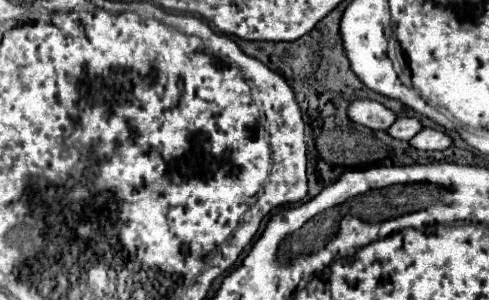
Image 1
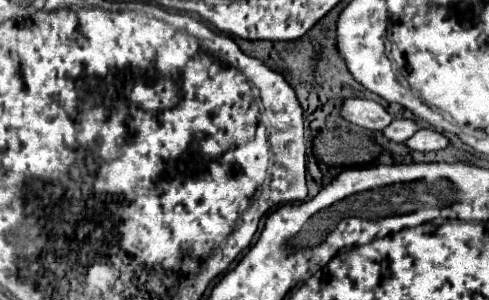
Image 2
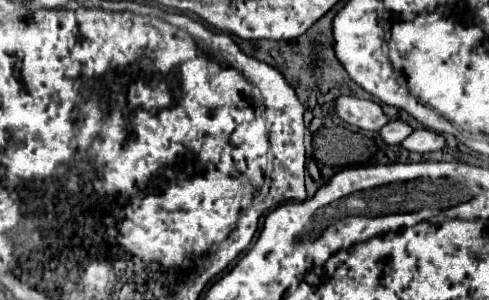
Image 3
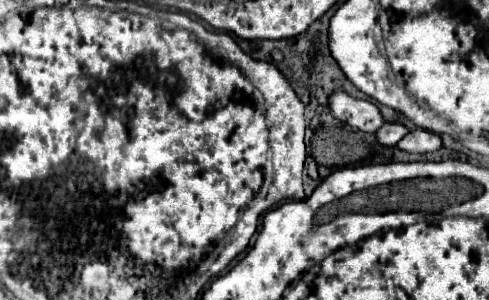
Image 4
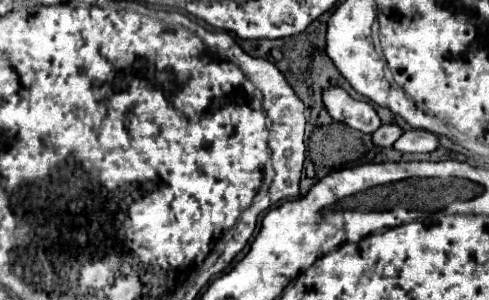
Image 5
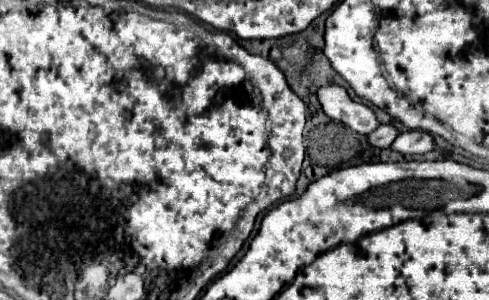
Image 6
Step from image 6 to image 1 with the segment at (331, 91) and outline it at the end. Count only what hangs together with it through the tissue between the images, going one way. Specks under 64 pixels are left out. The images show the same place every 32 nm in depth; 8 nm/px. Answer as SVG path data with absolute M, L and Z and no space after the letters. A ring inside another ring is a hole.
M354 100L348 104L348 118L372 130L386 130L396 120L396 114L374 100Z

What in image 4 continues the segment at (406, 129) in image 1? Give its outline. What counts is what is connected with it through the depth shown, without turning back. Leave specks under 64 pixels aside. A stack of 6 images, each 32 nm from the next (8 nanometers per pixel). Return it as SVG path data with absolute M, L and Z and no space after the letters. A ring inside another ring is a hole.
M386 122L378 132L376 132L376 140L384 146L394 146L408 130L402 126L402 124L396 124L396 122Z

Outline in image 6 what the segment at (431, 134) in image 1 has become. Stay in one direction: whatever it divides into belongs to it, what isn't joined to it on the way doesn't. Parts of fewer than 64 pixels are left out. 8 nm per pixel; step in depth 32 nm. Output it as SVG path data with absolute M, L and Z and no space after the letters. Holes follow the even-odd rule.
M402 132L390 146L392 150L400 152L400 154L424 154L424 152L430 152L434 148L434 142L432 142L432 136L426 134L426 132Z

